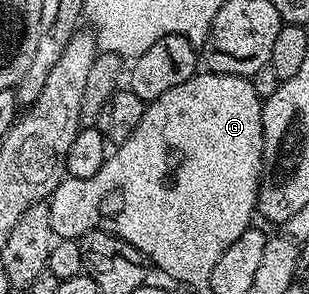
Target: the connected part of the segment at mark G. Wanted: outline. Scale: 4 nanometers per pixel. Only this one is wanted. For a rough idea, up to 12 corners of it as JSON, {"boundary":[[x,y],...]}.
{"boundary":[[204,70],[147,103],[59,239],[107,231],[174,277],[252,226],[263,100]]}

